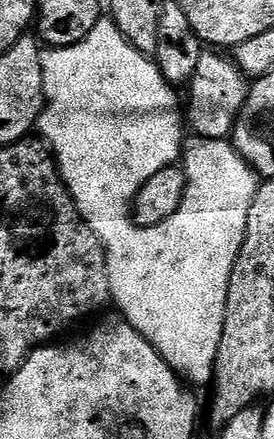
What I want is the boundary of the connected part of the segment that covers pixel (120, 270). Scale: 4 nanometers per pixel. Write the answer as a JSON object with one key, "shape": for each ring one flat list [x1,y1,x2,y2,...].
{"shape":[[108,16,100,17,98,24,94,24,94,32,90,32,90,36,86,36,86,40,82,40,78,44,70,44,66,48,45,49,42,56,42,72,44,73,44,97,46,101,38,123,38,134,43,141,48,143,48,148,52,151,52,157,56,159,56,166,60,170,62,180,66,184,78,212,90,224,90,228,104,245,104,250,108,254,108,275,112,285,112,297,115,305,120,305,120,310,124,313,121,314,123,321,129,322,168,361,168,365,180,375,185,383,191,384,193,387,204,385,207,387,214,378,216,357,218,356,218,348,222,340,222,328,224,327,228,285,236,257,246,236,250,208,258,189,258,175,252,171,252,167,236,151,236,147,232,145,231,141,201,141,199,143,201,146,197,150,189,152,188,162,183,163,184,172,188,175,188,183,186,184,186,196,182,200,182,208,178,208,178,212,162,224,139,226,132,215,132,204,136,201,136,193,140,191,142,184,146,184,146,180,150,180,150,176,154,176,154,172,162,172,162,168,173,165,179,159,176,157,179,156,180,149,184,146,186,118,183,113,180,115,180,102,176,99,175,92,172,91,175,90,173,83,166,81,162,76,160,67,149,55,138,52,128,43,126,36,122,36,122,32,116,27,116,23]]}

